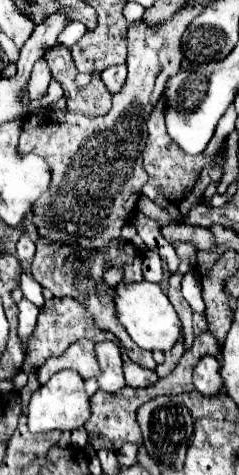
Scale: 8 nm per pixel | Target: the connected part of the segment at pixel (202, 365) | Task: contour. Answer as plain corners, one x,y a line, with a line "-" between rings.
203,356
193,370
193,384
205,396
215,396
223,388
221,384
221,366
215,356

